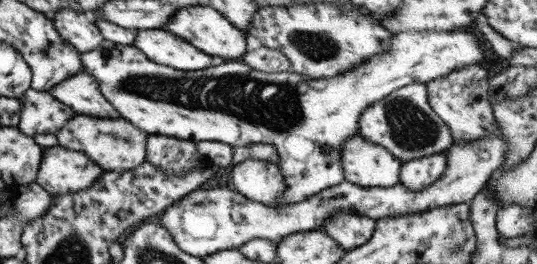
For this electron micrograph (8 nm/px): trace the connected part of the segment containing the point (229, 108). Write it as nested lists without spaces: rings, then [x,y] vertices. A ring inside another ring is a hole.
[[[465,29],[452,31],[405,31],[393,35],[391,45],[381,55],[374,55],[355,69],[334,78],[307,79],[292,71],[269,74],[260,72],[242,60],[225,60],[218,66],[203,70],[175,70],[152,62],[134,45],[123,45],[103,40],[93,51],[81,53],[86,72],[98,83],[101,95],[119,112],[120,117],[144,133],[175,137],[194,143],[201,141],[222,142],[233,146],[258,143],[271,144],[278,152],[279,167],[283,173],[286,190],[284,196],[273,204],[280,208],[293,205],[323,190],[338,186],[344,178],[341,154],[343,146],[358,131],[358,120],[371,104],[387,97],[391,92],[414,83],[429,83],[447,77],[456,70],[463,70],[484,63],[484,52],[475,32]]]

